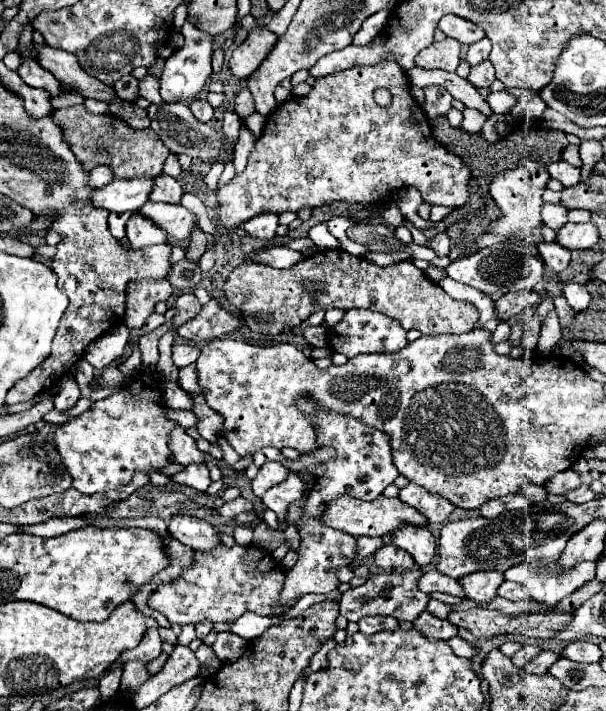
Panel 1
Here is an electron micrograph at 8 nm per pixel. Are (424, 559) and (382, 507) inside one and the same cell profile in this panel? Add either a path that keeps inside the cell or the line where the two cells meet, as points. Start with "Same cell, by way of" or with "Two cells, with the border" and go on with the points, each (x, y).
Two cells, with the border (391, 536), (391, 534), (395, 533), (396, 529), (399, 529), (402, 525), (408, 524), (416, 525), (416, 527), (429, 527)

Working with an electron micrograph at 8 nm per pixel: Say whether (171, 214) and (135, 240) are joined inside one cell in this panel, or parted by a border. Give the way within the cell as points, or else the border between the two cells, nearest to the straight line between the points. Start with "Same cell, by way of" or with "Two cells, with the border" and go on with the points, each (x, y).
Two cells, with the border (139, 210), (139, 212), (142, 213), (144, 217), (148, 217), (148, 219), (154, 221), (154, 223), (157, 226), (160, 226), (169, 235), (171, 241)

